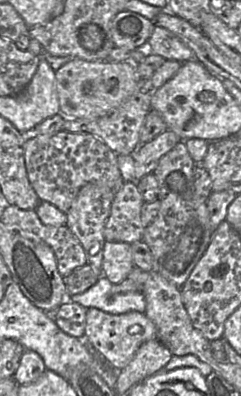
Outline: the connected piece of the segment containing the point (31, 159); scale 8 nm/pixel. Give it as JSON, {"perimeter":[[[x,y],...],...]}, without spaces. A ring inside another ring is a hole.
{"perimeter":[[[61,130],[54,135],[26,138],[24,151],[28,179],[38,198],[55,205],[65,214],[86,184],[106,186],[114,195],[124,184],[117,161],[118,155],[101,139],[89,133]]]}

